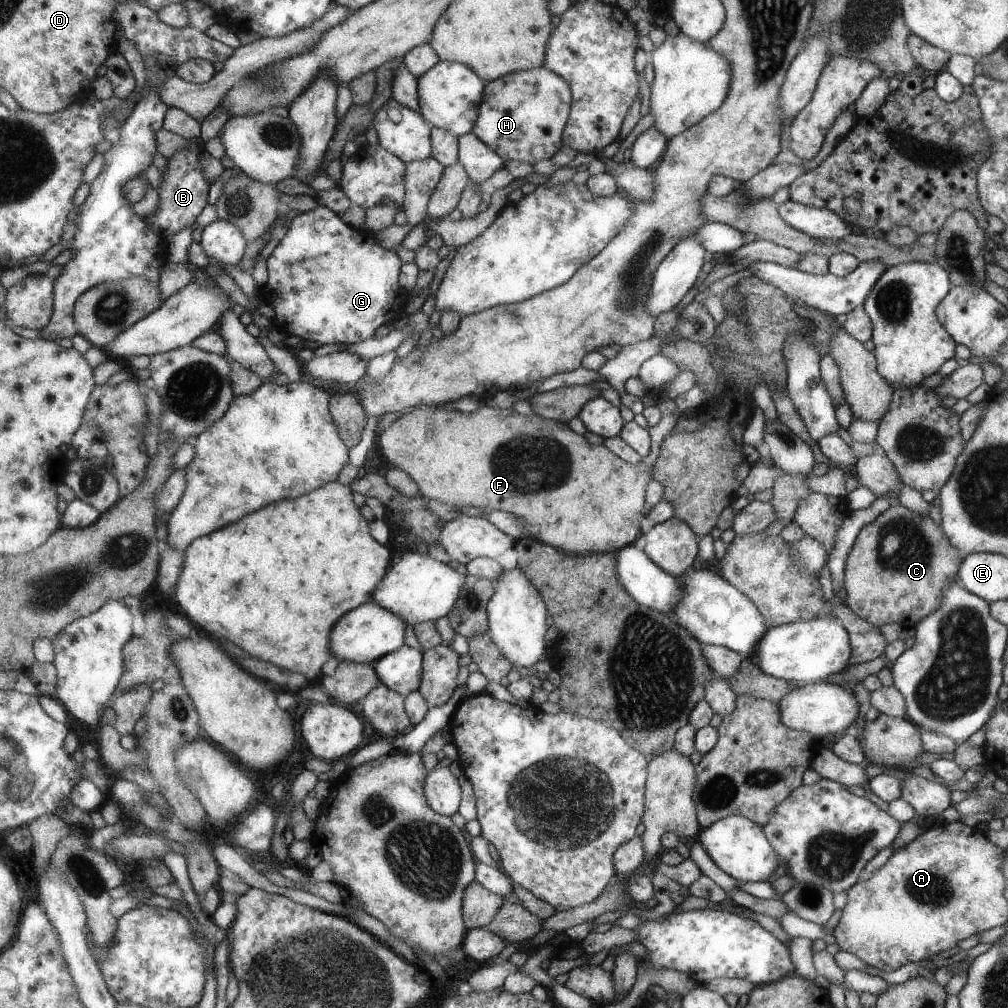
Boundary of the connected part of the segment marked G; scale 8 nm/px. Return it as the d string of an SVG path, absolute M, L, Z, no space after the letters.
M318 205L316 209L298 214L291 222L283 240L276 246L267 260L268 282L267 287L270 289L270 306L274 310L272 326L285 335L299 336L301 339L312 340L320 345L354 345L364 340L375 337L375 330L381 324L390 324L401 316L407 314L406 306L411 292L399 286L399 272L403 266L403 260L395 249L386 249L375 237L375 235L366 227L353 227L348 225L337 215L334 210Z

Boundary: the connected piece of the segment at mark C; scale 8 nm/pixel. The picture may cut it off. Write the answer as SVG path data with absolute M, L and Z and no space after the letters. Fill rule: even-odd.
M891 502L889 508L886 508L879 516L875 517L874 521L867 523L861 530L859 530L853 541L852 547L849 549L847 556L845 557L843 574L846 590L846 606L851 609L853 614L856 614L859 618L866 620L868 623L871 623L876 627L879 627L882 624L892 624L896 622L912 627L917 621L920 621L921 618L931 614L933 610L938 607L941 589L944 589L944 586L949 581L955 580L957 569L962 560L963 554L951 545L948 538L940 529L940 526L935 526L928 516L921 516L917 513L910 512L907 508L900 505L899 502Z

